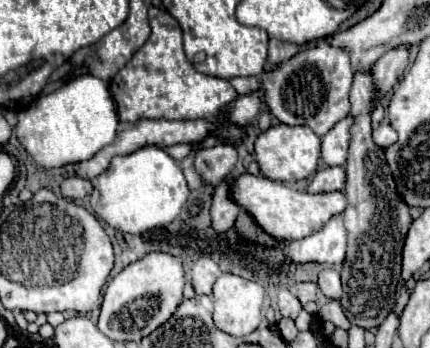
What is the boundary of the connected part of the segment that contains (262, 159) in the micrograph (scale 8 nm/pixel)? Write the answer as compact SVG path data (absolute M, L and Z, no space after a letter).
M280 123L258 135L254 143L254 153L264 177L272 181L282 181L282 183L300 181L316 173L316 165L320 159L320 137L306 125L292 127L292 125Z

